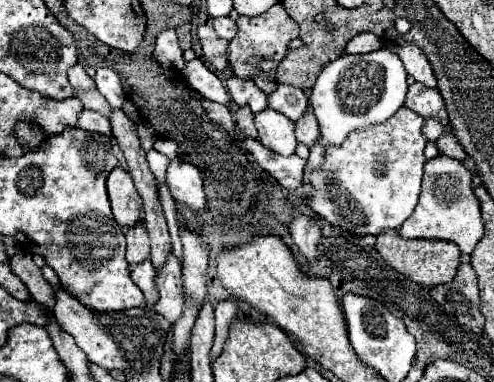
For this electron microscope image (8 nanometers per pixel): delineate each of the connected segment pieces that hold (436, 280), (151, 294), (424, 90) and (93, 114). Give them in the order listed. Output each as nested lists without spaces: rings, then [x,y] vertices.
[[[387,231],[377,237],[375,249],[391,265],[395,271],[403,273],[409,281],[417,283],[423,289],[433,289],[437,285],[449,283],[459,267],[459,247],[451,241],[435,241],[435,239],[403,239],[397,231]]]
[[[143,261],[143,265],[133,265],[131,267],[131,279],[133,283],[143,291],[145,297],[145,305],[155,305],[159,299],[159,291],[157,291],[157,283],[155,283],[155,267],[151,265],[151,261]]]
[[[413,83],[409,87],[409,91],[407,91],[405,105],[409,109],[413,109],[415,113],[419,113],[421,117],[425,117],[425,119],[435,117],[443,125],[449,125],[445,103],[443,103],[443,97],[441,97],[441,93],[439,93],[437,87],[431,89],[431,87],[425,87],[421,83]]]
[[[83,109],[81,113],[79,113],[79,123],[77,123],[79,127],[83,127],[83,129],[87,129],[87,131],[99,131],[99,133],[111,133],[109,129],[111,129],[111,125],[109,125],[109,119],[105,119],[101,113],[97,113],[97,111],[87,111],[87,109]]]

